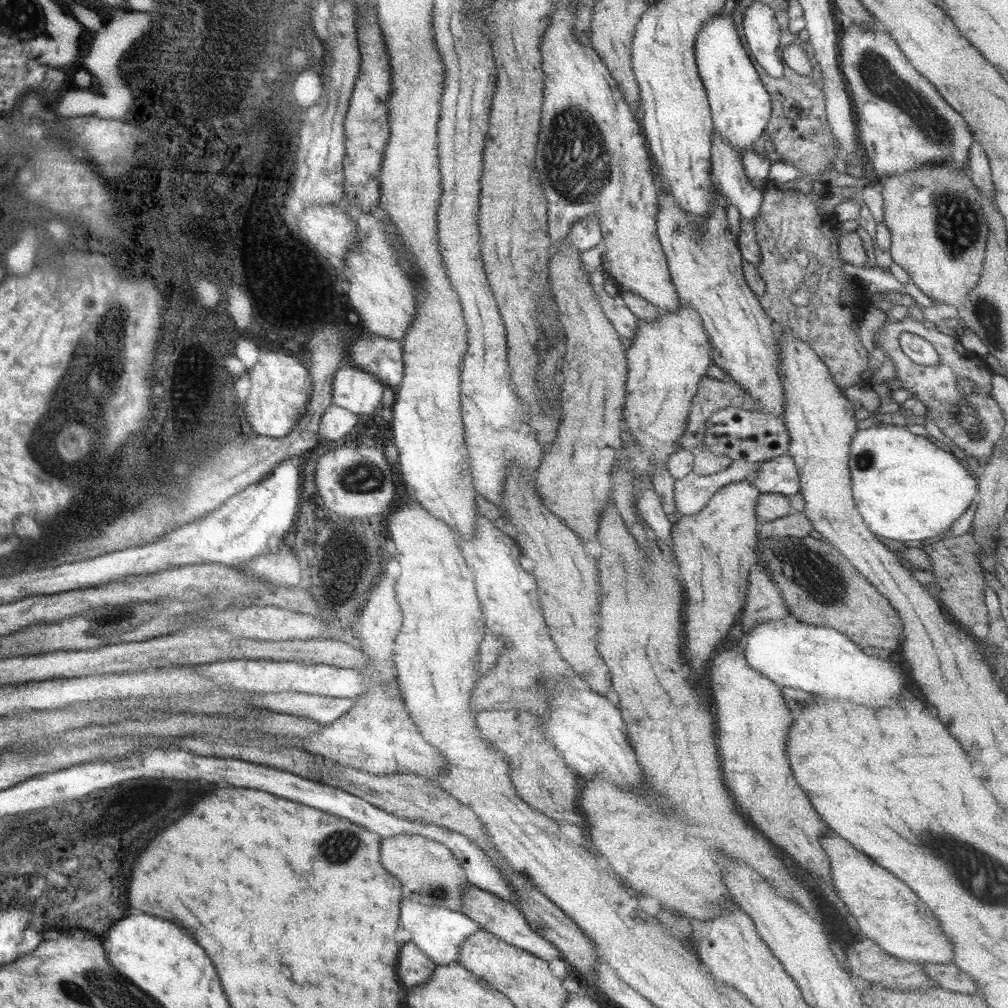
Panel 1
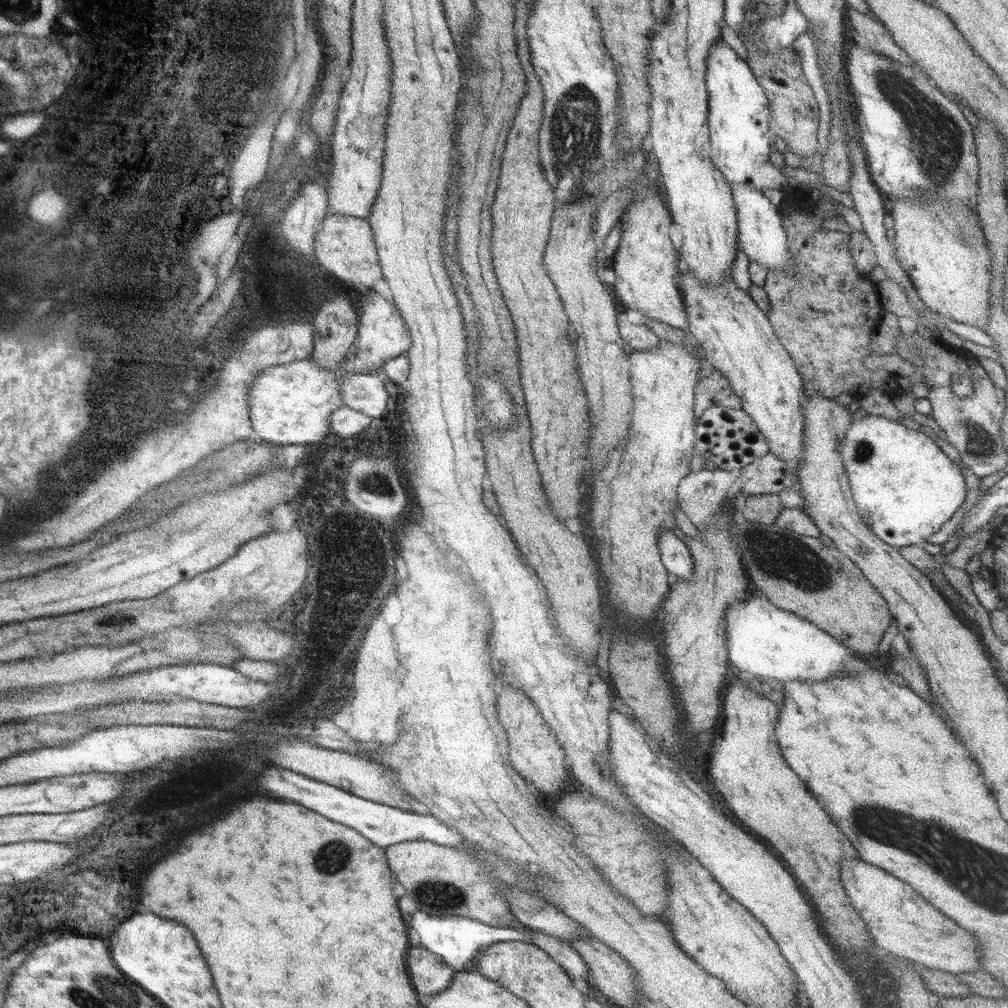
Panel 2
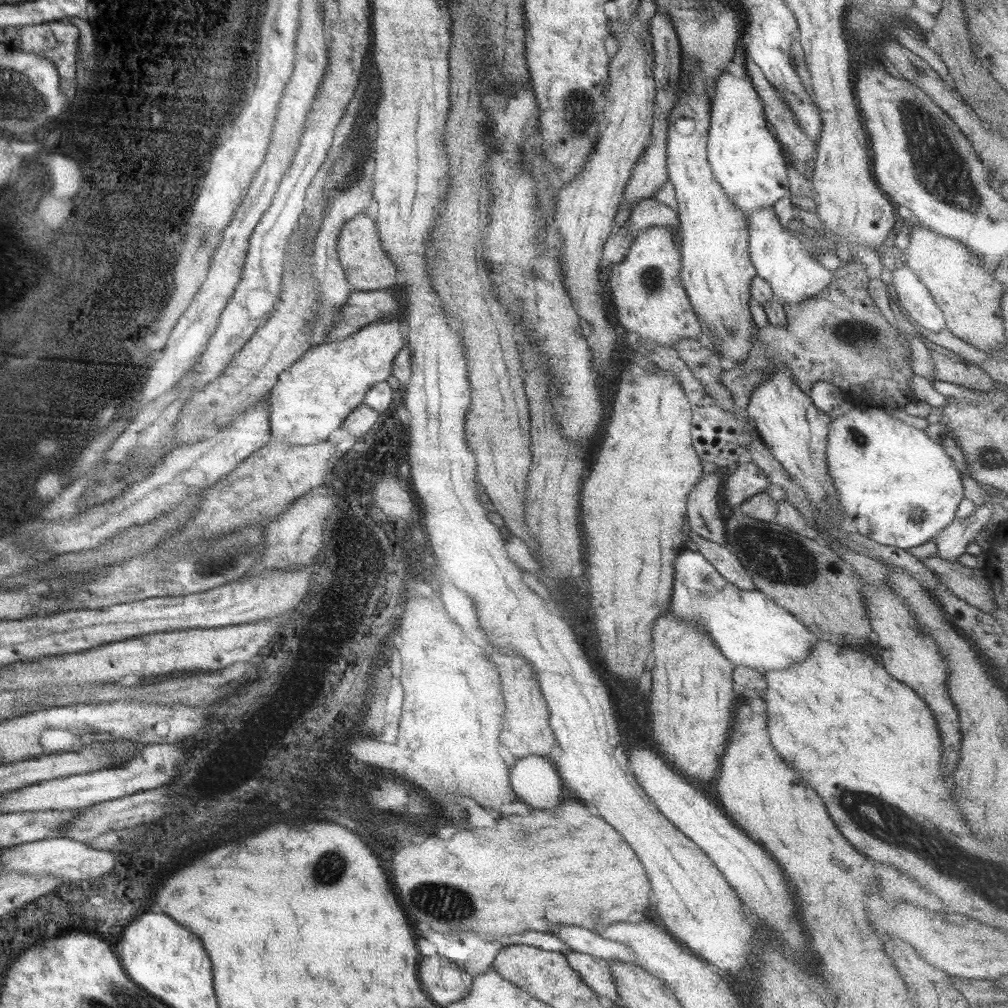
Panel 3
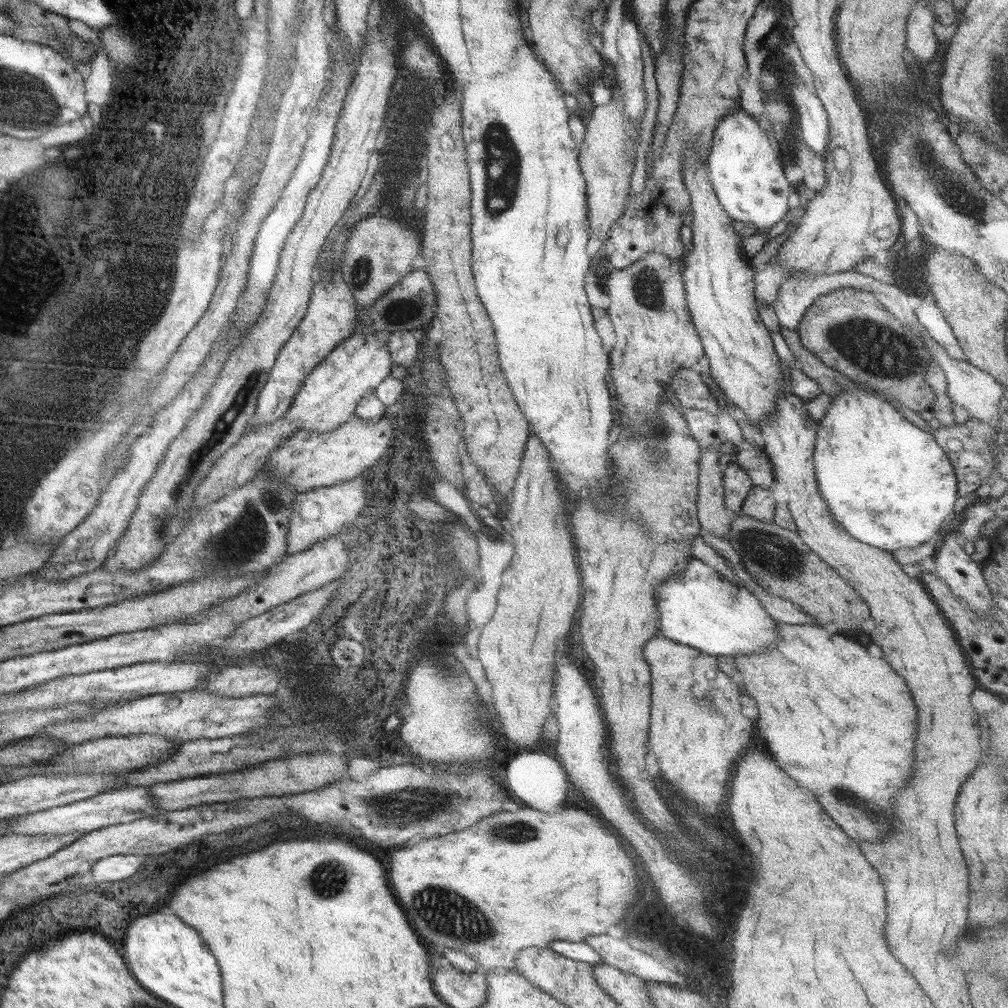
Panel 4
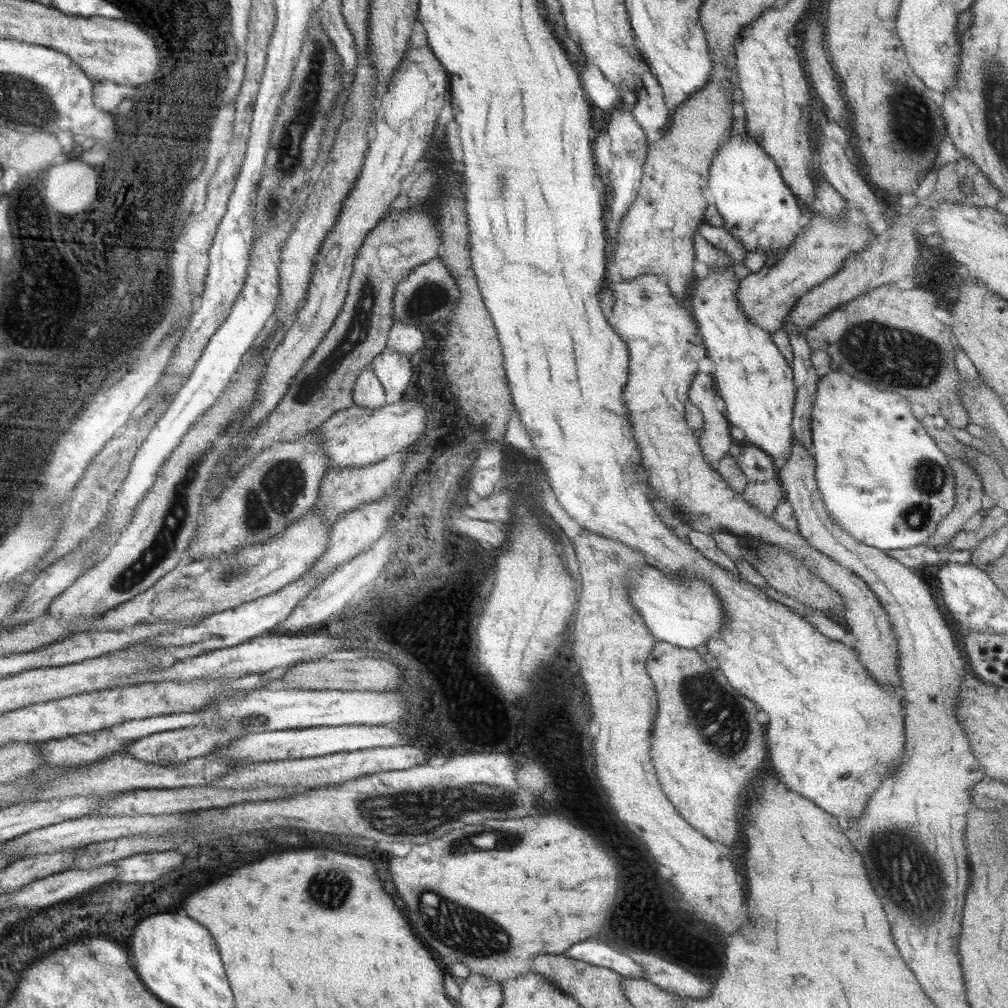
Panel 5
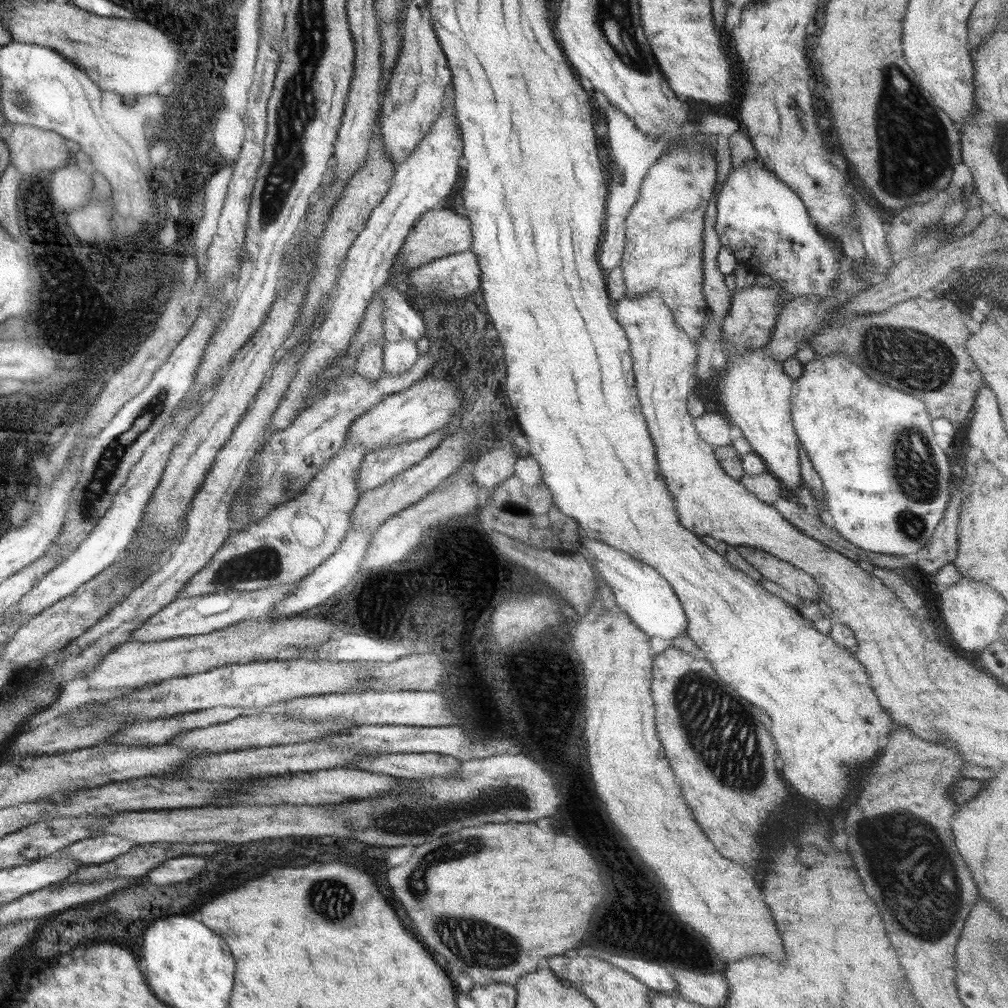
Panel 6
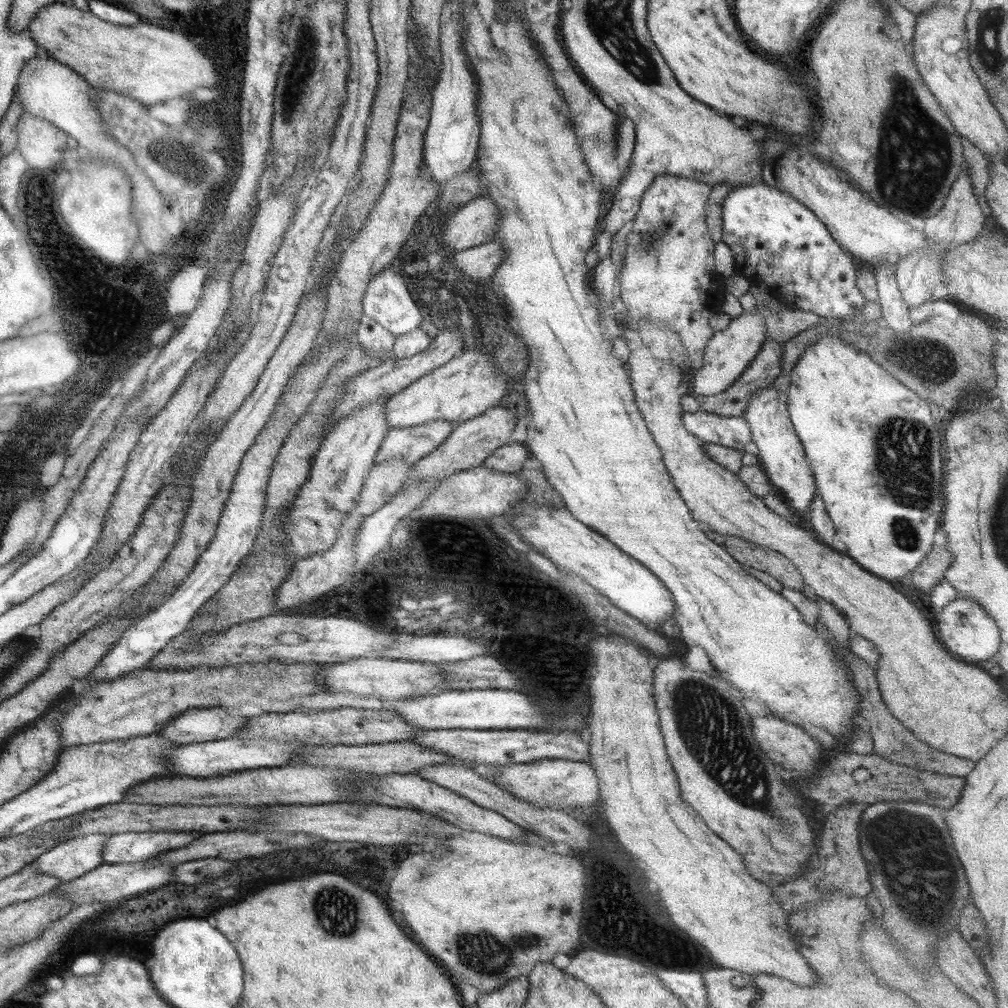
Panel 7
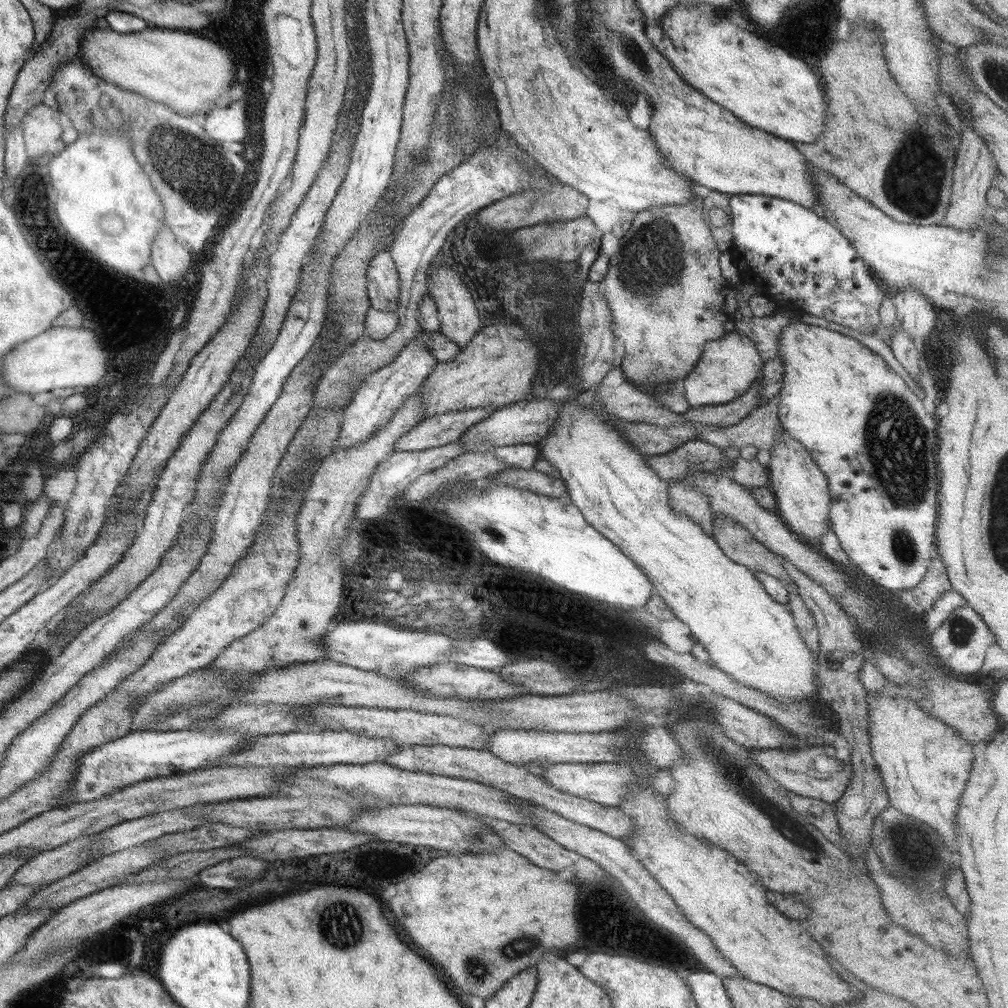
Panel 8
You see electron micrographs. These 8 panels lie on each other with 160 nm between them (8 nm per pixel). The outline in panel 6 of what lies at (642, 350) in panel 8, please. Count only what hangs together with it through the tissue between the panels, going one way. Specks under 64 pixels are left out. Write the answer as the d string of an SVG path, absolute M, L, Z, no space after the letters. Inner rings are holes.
M682 142L682 146L672 146L664 156L657 160L656 164L653 164L646 176L641 182L641 189L639 190L639 197L637 198L636 204L627 214L627 225L625 230L626 235L626 246L624 248L624 254L619 262L620 268L622 268L622 274L624 274L624 284L626 284L626 294L628 296L642 296L644 292L648 291L658 291L663 301L671 308L673 315L675 316L676 322L687 332L694 340L695 343L699 343L702 340L703 327L707 324L709 318L706 316L706 312L709 309L707 302L705 301L705 296L702 292L703 283L703 230L704 230L704 218L706 208L708 204L713 199L714 188L716 188L716 155L712 152L706 152L702 146L692 146L688 142Z

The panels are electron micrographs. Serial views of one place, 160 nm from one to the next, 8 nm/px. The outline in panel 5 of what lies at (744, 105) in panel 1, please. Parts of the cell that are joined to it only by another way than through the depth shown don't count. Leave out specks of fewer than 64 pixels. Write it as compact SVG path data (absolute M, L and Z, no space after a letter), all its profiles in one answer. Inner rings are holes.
M731 136L720 146L720 152L712 157L709 168L709 204L714 204L724 220L726 228L738 239L746 250L780 254L803 231L801 203L799 198L784 182L781 170L764 148L750 136Z

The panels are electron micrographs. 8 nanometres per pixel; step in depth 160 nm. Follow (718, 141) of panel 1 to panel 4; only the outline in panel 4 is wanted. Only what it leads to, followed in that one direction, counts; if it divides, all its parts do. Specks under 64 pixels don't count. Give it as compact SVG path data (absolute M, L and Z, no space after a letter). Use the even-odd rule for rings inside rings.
M853 270L821 275L809 275L808 273L796 273L795 275L790 275L779 286L779 293L775 298L777 301L773 302L773 309L778 317L779 324L786 326L786 328L789 328L790 330L797 331L798 323L802 320L803 314L818 297L846 287L878 292L878 290L882 288L882 284L876 282L874 277L865 276Z

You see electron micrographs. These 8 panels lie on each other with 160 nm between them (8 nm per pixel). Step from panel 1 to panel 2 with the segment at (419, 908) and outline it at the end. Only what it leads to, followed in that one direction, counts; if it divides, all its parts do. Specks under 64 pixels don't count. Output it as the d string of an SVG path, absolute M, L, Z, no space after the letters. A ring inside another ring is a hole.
M422 910L412 912L408 937L412 946L424 947L436 956L441 956L450 968L462 972L476 970L475 962L488 945L508 941L531 942L531 934L510 927L490 926L467 916L432 916Z

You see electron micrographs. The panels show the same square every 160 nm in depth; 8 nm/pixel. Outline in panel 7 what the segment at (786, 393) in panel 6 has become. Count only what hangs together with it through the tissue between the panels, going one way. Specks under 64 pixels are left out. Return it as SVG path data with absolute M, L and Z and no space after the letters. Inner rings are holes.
M770 385L749 396L745 411L741 414L747 420L751 432L751 441L758 448L759 465L768 475L781 496L790 508L801 518L800 526L812 531L807 514L810 503L817 493L816 481L809 465L803 444L800 442L787 409L788 395Z

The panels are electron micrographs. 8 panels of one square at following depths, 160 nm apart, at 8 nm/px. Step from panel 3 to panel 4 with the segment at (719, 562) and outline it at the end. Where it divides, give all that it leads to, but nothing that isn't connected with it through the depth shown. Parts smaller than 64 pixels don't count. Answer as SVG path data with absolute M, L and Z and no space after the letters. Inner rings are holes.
M727 559L726 563L732 567L732 571L734 571L736 577L744 583L744 587L760 600L761 605L769 612L770 617L775 622L796 625L816 625L816 621L812 617L808 617L795 604L769 594L764 588L761 588L755 582L752 574L748 573L745 568L738 566L738 564L732 564Z

